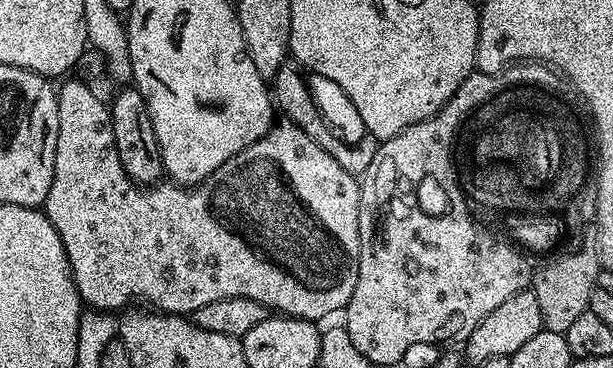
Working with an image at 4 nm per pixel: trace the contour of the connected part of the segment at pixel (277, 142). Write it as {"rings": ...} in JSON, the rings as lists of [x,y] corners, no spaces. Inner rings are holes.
{"rings":[[[72,79],[73,81],[64,80],[63,86],[58,86],[57,96],[57,119],[59,126],[57,127],[57,151],[53,159],[53,183],[49,187],[49,195],[45,202],[45,212],[49,223],[53,223],[53,227],[57,231],[57,235],[61,239],[61,243],[65,247],[65,255],[69,259],[69,267],[71,274],[75,280],[75,286],[79,292],[79,300],[84,306],[90,307],[95,311],[123,311],[132,304],[131,297],[136,297],[136,302],[146,303],[152,310],[161,313],[177,313],[180,315],[194,315],[197,307],[205,307],[205,303],[214,303],[217,299],[253,299],[257,303],[267,306],[268,310],[274,311],[279,315],[288,317],[298,317],[305,321],[318,322],[319,317],[327,317],[330,313],[346,310],[349,299],[353,295],[353,287],[357,287],[357,271],[359,270],[359,248],[361,247],[361,235],[359,234],[359,181],[356,174],[345,171],[345,167],[341,167],[341,163],[337,163],[337,159],[333,159],[333,155],[329,155],[329,151],[325,151],[313,139],[309,139],[309,135],[305,135],[305,131],[301,131],[301,127],[297,127],[291,121],[286,119],[280,120],[278,123],[272,124],[271,130],[267,132],[261,139],[257,139],[257,143],[253,143],[249,147],[245,147],[237,155],[233,155],[233,159],[229,159],[229,163],[225,163],[221,167],[217,167],[217,171],[213,171],[213,175],[209,175],[199,185],[186,186],[176,185],[174,183],[160,183],[158,185],[142,186],[136,185],[129,179],[129,175],[125,175],[125,167],[121,167],[121,159],[117,155],[117,147],[113,143],[113,127],[111,126],[111,111],[106,100],[102,101],[86,80]]]}

